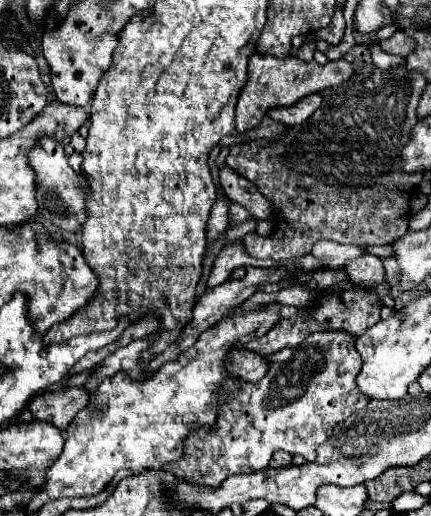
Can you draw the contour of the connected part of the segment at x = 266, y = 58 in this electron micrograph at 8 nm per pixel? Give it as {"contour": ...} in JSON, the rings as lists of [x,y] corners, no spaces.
{"contour":[[[254,53],[248,59],[248,81],[240,91],[238,105],[236,105],[236,131],[244,133],[260,125],[260,121],[268,115],[274,107],[290,107],[298,103],[302,97],[318,93],[328,87],[338,87],[354,75],[354,65],[346,59],[328,61],[326,65],[318,65],[316,61],[300,61],[298,57],[276,59],[274,55]]]}

